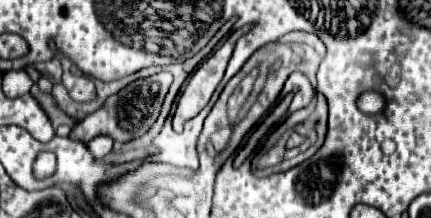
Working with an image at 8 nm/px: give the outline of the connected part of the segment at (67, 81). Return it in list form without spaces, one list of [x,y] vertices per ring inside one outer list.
[[[65,70],[63,72],[63,86],[69,90],[73,100],[91,102],[97,98],[95,86],[87,76],[73,76],[73,74],[69,74],[69,70]]]

